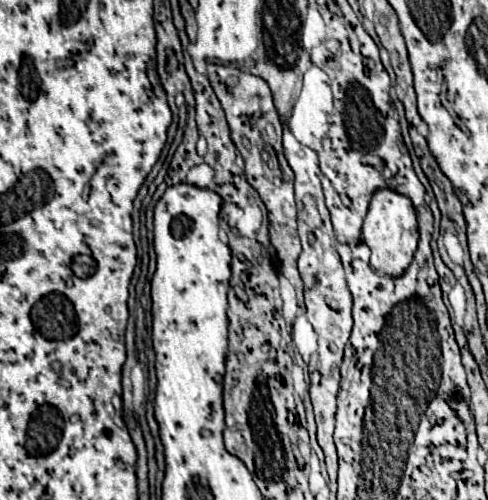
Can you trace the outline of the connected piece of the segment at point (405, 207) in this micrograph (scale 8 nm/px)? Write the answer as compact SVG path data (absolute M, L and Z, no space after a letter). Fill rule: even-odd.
M378 189L370 201L368 215L364 219L362 227L362 239L370 247L370 265L390 277L400 277L408 265L412 263L416 243L418 243L418 223L416 223L416 211L408 197L390 191L390 189Z

